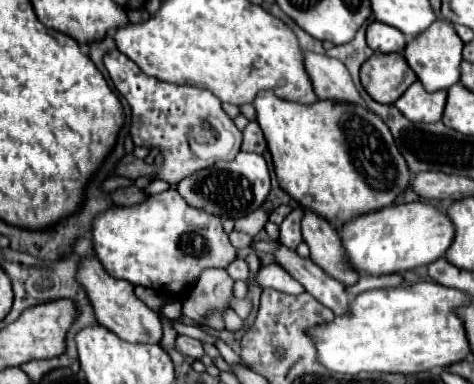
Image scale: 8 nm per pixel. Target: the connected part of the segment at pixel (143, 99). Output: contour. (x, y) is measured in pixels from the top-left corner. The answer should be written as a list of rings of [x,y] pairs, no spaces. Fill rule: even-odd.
[[[118,49],[104,55],[104,65],[116,91],[130,105],[130,135],[134,145],[158,149],[164,157],[160,169],[156,171],[156,179],[162,179],[174,187],[176,181],[188,177],[190,173],[210,167],[216,161],[230,161],[240,151],[242,133],[208,89],[174,85],[148,77]]]

